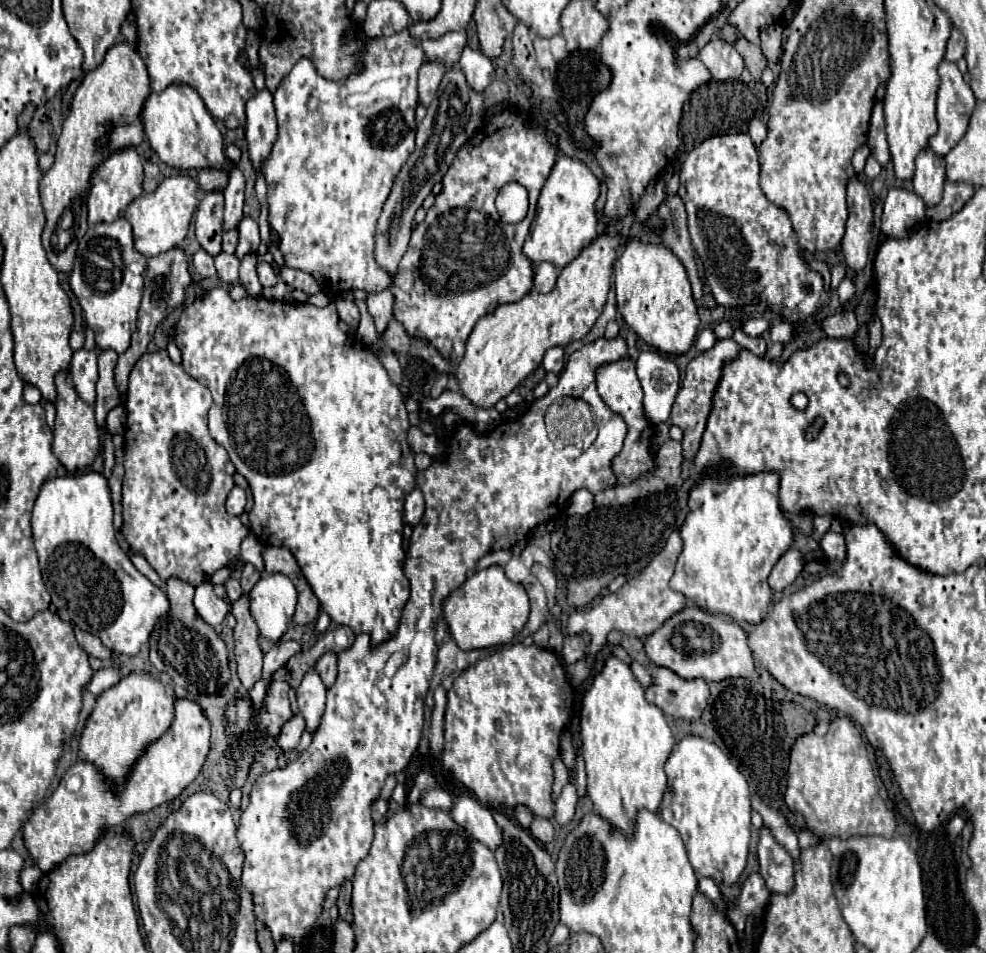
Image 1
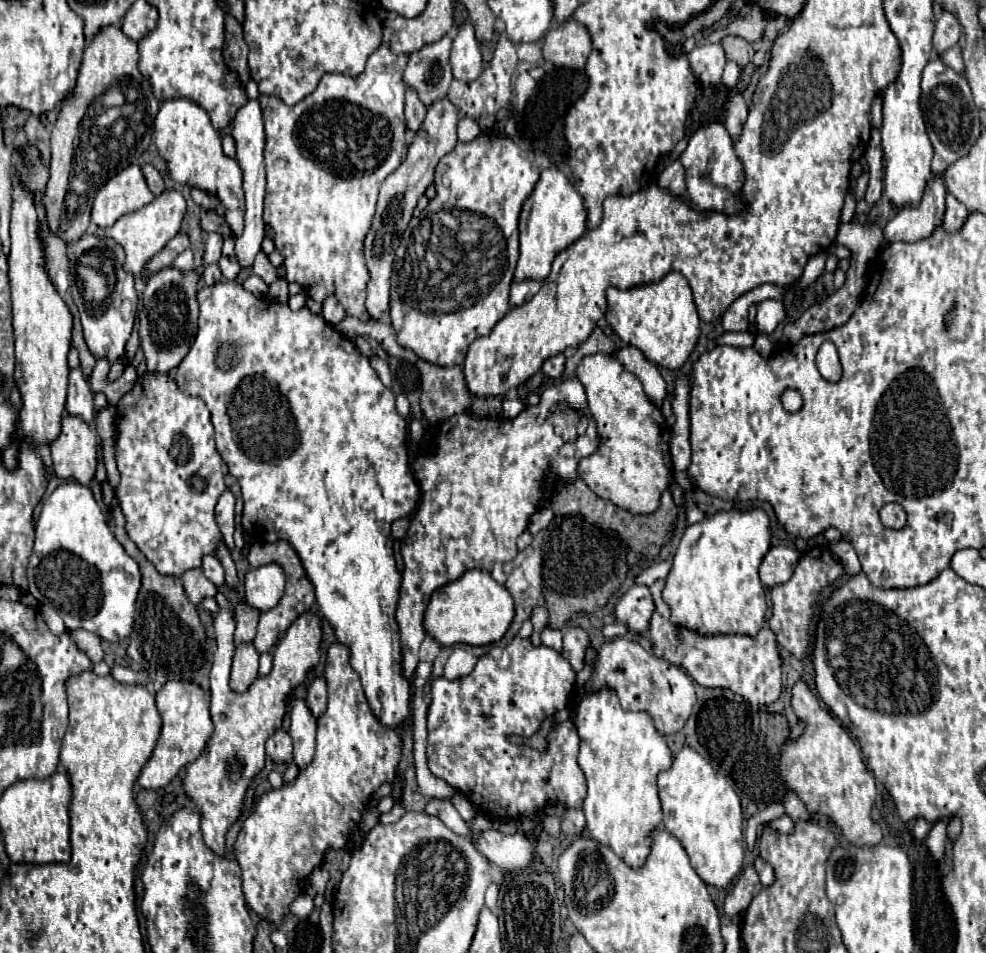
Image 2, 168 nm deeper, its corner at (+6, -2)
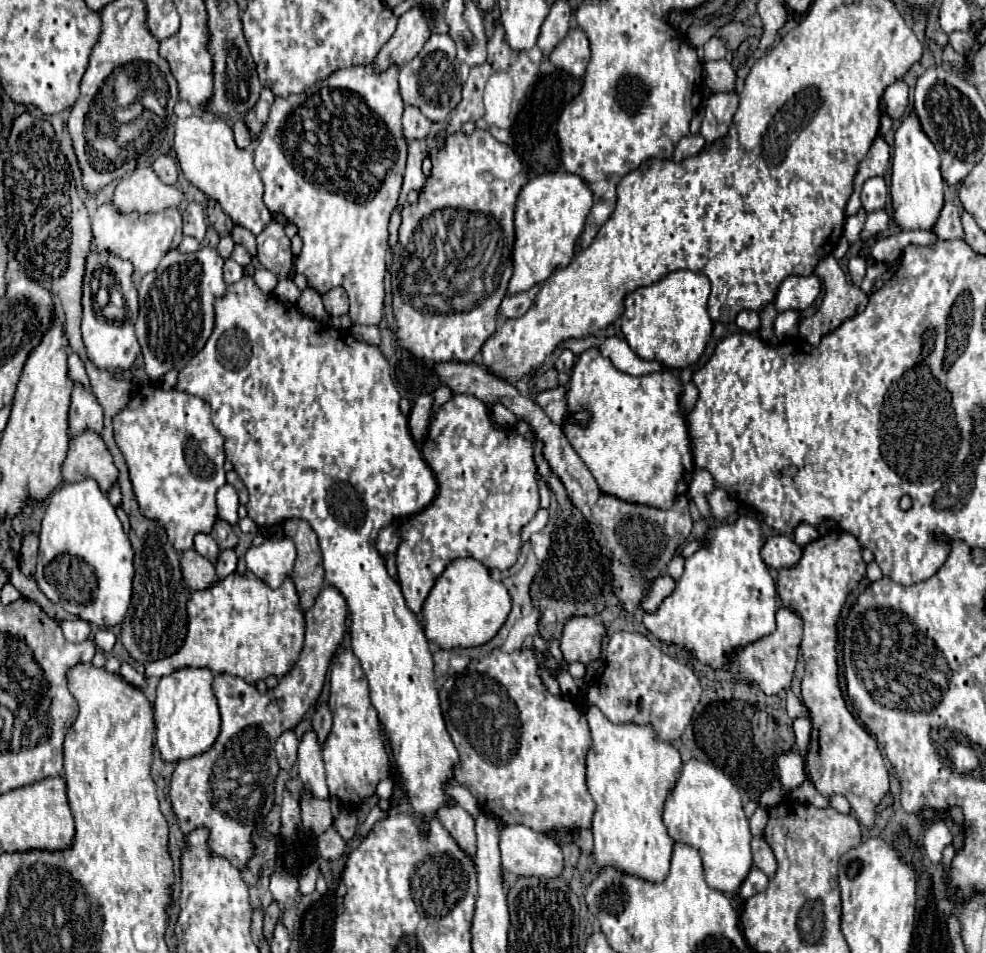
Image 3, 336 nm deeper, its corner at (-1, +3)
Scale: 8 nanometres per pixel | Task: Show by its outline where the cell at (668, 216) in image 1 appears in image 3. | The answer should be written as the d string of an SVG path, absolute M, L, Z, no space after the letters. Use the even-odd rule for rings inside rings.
M690 134L690 136L682 138L676 146L674 160L684 160L688 156L696 156L704 148L704 144L706 144L706 140L702 138L702 134Z

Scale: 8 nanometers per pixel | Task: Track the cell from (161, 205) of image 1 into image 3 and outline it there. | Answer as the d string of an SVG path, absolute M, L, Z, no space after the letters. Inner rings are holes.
M108 202L98 206L98 210L92 216L92 236L98 252L106 250L122 260L130 260L134 266L132 280L140 282L142 276L158 268L162 256L168 250L178 248L178 244L182 242L182 218L176 208L168 208L166 212L160 212L156 216L142 216L138 212L122 214L112 202Z

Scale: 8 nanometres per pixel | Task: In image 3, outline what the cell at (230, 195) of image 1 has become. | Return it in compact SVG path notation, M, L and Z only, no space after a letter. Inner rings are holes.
M210 246L190 254L170 250L160 266L138 284L140 316L136 336L150 380L158 380L168 370L182 370L208 342L214 330L214 300L226 294L222 264L218 250Z

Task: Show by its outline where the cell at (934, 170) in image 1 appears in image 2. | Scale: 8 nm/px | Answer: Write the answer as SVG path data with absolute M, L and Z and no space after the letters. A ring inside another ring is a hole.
M931 173L923 199L917 205L909 205L899 211L883 229L885 241L919 241L939 227L945 209L945 183L943 175Z

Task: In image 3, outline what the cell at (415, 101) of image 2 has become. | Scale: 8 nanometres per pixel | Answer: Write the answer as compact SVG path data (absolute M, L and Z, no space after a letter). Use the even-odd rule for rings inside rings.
M404 108L404 118L402 118L402 134L406 138L406 142L412 140L426 140L428 132L430 132L430 120L426 120L422 116L422 112L418 112L418 108Z

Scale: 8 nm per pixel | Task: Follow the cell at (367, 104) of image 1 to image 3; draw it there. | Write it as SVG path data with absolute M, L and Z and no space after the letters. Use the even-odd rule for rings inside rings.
M350 66L350 68L342 68L338 70L334 76L328 76L326 80L320 80L318 84L306 88L300 94L290 94L288 98L276 98L272 108L270 108L270 118L266 122L266 128L262 132L260 144L256 148L254 154L254 164L258 168L258 172L264 178L264 204L272 214L284 214L288 218L288 222L296 224L298 228L298 236L302 238L304 246L300 256L296 258L296 272L306 276L308 280L308 288L316 290L318 294L328 292L334 286L342 286L346 288L348 296L350 296L350 318L352 322L358 324L380 324L382 316L384 316L384 274L386 274L386 250L388 250L388 220L390 214L396 206L398 194L400 194L400 186L402 186L402 176L404 176L404 168L406 168L406 140L402 136L402 112L404 112L404 104L402 98L398 96L398 68L388 68L386 72L376 74L372 70L372 66Z

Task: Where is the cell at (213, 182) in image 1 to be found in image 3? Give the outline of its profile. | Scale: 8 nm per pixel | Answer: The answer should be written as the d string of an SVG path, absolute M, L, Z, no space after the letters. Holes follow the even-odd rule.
M208 200L206 212L208 212L208 220L210 220L210 224L216 228L218 236L230 236L234 224L232 224L232 220L222 212L222 208L220 208L220 204L218 204L216 200Z

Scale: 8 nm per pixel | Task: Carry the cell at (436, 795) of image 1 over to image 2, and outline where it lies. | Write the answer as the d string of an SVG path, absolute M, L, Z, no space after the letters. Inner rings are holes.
M431 799L425 807L425 813L429 815L437 815L443 825L447 825L453 833L457 835L469 835L469 825L461 819L461 815L457 813L457 809L453 807L451 801L443 801L443 799Z

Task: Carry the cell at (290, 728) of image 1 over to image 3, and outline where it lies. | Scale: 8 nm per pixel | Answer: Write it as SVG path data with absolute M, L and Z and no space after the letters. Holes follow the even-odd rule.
M292 730L284 732L278 740L276 740L276 760L280 764L282 770L290 770L296 764L296 752L298 752L298 738Z

